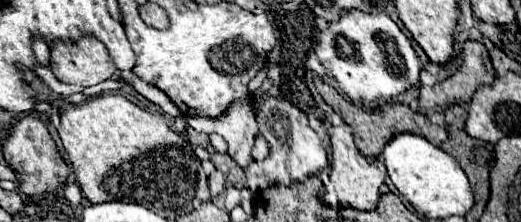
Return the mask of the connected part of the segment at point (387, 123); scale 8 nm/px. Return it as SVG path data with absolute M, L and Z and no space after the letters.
M315 81L315 87L317 87L319 95L325 99L325 103L331 105L331 107L343 117L343 121L351 127L353 137L355 137L355 143L357 143L359 151L361 151L365 157L379 157L379 155L383 153L385 143L389 143L389 141L391 141L395 135L399 135L399 133L415 133L415 135L421 135L421 137L425 137L425 139L427 139L429 143L433 143L433 145L441 145L441 143L447 139L447 131L445 131L443 127L433 125L425 115L411 111L407 105L399 105L399 103L397 103L397 105L395 105L393 109L389 109L389 111L367 111L367 109L363 109L363 107L351 103L351 101L345 101L333 87L325 85L323 81Z

